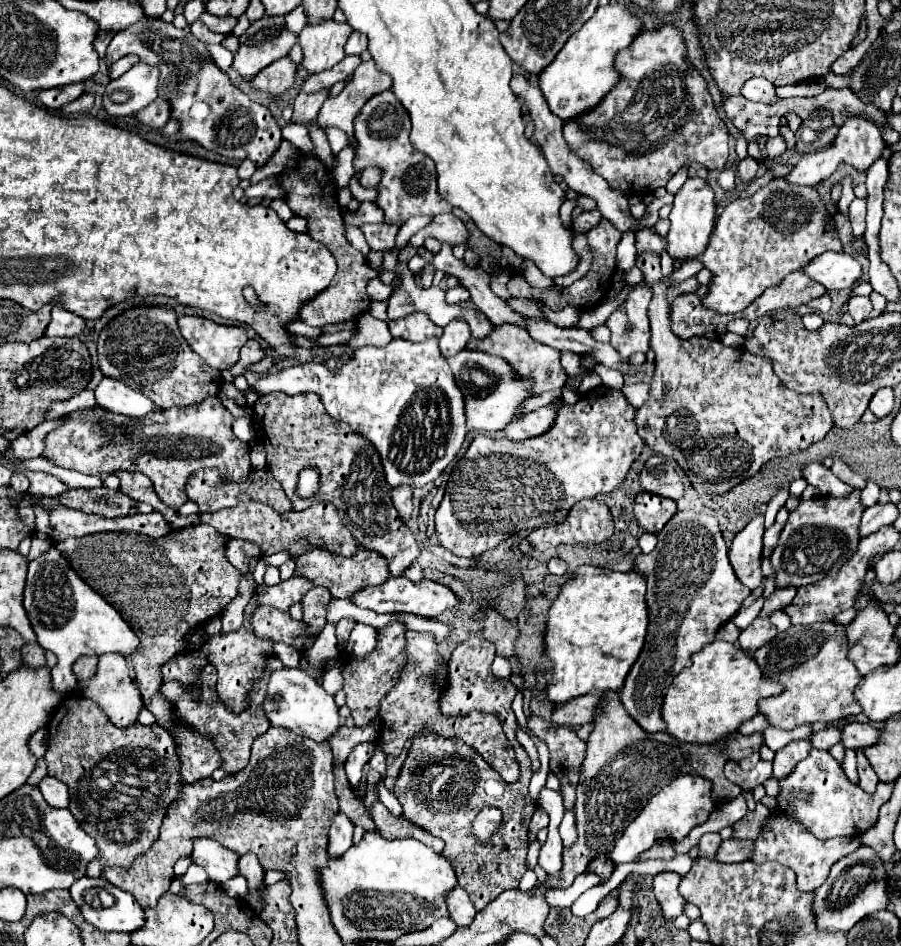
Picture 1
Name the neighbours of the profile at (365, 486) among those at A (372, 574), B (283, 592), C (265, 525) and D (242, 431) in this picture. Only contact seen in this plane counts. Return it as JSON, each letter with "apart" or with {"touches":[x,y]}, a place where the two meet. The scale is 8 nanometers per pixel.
{"A":{"touches":[380,554]},"B":"apart","C":{"touches":[338,514]},"D":{"touches":[254,428]}}

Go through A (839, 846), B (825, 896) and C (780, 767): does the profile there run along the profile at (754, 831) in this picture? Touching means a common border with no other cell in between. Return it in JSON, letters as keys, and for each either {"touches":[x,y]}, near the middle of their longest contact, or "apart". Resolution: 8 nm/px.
{"A":{"touches":[759,834]},"B":"apart","C":"apart"}

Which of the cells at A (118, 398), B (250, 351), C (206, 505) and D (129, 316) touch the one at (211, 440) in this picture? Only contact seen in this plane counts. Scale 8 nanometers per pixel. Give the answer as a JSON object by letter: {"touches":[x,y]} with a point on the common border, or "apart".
{"A":{"touches":[124,414]},"B":"apart","C":{"touches":[215,469]},"D":{"touches":[187,404]}}

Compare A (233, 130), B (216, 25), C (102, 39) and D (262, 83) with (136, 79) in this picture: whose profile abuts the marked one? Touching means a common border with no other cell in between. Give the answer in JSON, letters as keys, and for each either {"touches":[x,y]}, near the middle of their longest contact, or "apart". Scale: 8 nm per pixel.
{"A":{"touches":[159,73]},"B":"apart","C":"apart","D":"apart"}

